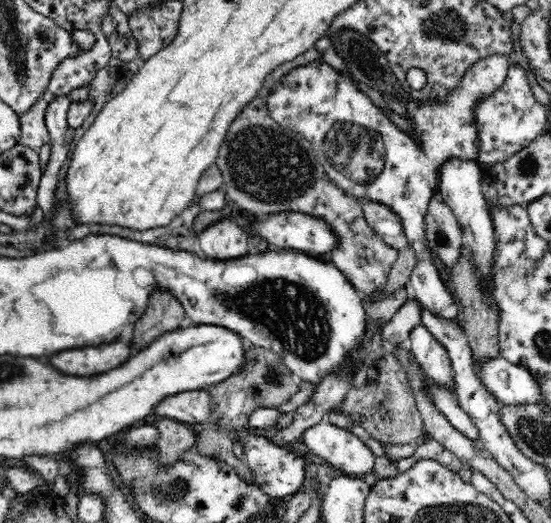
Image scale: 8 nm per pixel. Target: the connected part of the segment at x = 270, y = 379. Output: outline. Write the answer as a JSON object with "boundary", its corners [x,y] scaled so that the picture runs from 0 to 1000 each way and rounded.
{"boundary":[[[450,658],[446,686],[446,706],[439,713],[414,721],[410,728],[376,742],[379,780],[385,782],[385,795],[392,803],[370,809],[372,822],[358,830],[354,857],[365,874],[385,876],[425,893],[432,910],[457,929],[463,924],[463,908],[450,891],[450,878],[445,870],[437,878],[425,870],[426,834],[423,828],[448,818],[450,799],[468,776],[501,782],[501,776],[512,776],[517,769],[526,767],[543,744],[543,728],[534,715],[525,711],[508,683],[490,667],[461,665]]]}

